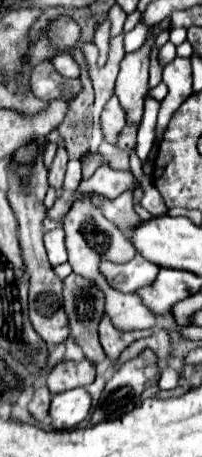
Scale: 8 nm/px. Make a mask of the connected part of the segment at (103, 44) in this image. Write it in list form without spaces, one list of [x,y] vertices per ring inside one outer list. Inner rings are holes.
[[[105,20],[105,22],[97,28],[97,32],[95,32],[93,44],[99,48],[97,66],[105,66],[105,62],[107,62],[107,54],[109,54],[109,26],[111,26],[111,22]]]

